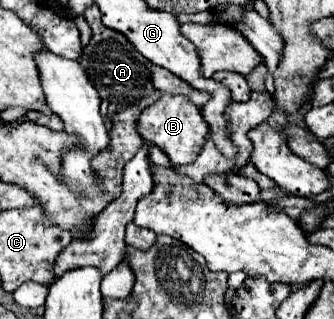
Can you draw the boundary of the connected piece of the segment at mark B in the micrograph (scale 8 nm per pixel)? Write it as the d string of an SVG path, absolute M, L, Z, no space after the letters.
M163 94L157 102L147 106L139 116L139 132L143 140L159 146L171 160L173 166L191 164L199 156L205 138L209 134L209 124L203 120L203 114L195 104L179 94Z

